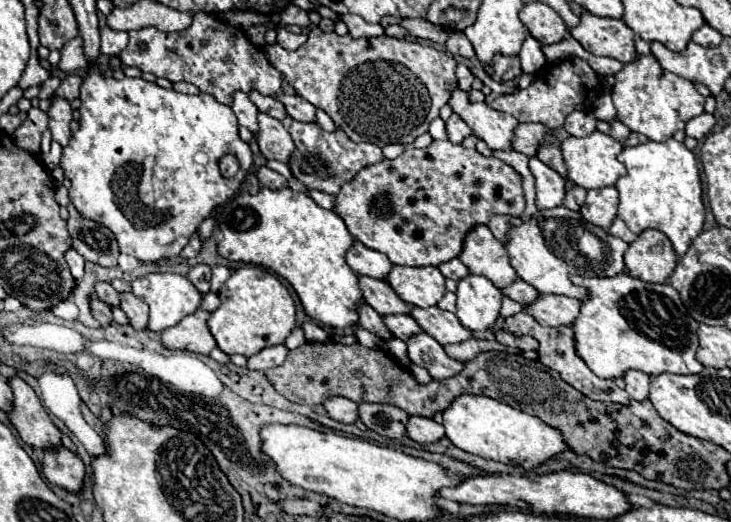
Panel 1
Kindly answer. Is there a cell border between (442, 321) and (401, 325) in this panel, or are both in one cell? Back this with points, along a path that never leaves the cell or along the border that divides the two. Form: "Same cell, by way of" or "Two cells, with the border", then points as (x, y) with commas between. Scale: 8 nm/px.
Two cells, with the border (410, 314), (411, 318), (413, 318), (413, 320), (415, 320), (415, 322), (421, 327), (422, 331)

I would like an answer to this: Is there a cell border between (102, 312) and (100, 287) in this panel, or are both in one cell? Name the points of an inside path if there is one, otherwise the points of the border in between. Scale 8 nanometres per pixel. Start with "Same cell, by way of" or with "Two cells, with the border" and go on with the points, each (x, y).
Two cells, with the border (93, 294), (97, 295), (99, 297), (99, 300), (102, 300), (105, 304), (108, 304), (111, 307)

